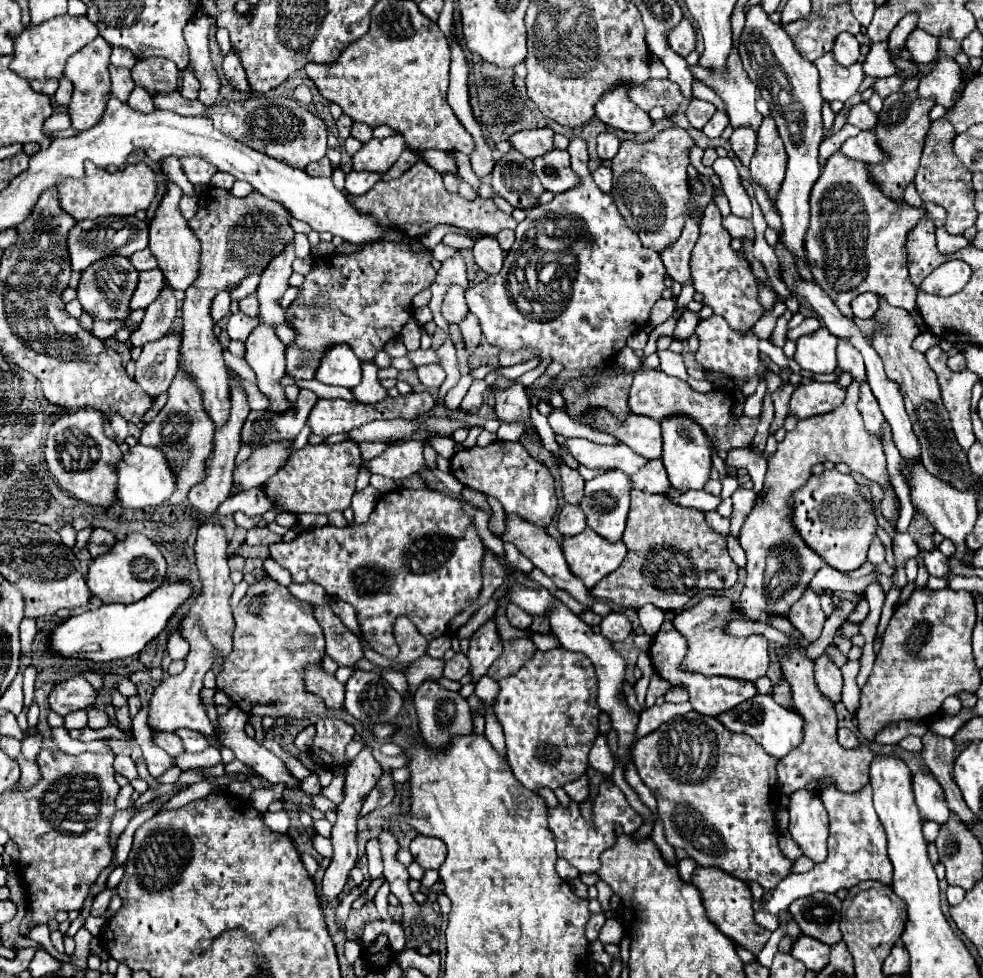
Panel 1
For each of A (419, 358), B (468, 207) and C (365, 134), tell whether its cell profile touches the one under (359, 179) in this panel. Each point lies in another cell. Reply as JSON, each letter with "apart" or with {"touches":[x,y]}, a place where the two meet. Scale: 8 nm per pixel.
{"A":"apart","B":{"touches":[366,192]},"C":"apart"}

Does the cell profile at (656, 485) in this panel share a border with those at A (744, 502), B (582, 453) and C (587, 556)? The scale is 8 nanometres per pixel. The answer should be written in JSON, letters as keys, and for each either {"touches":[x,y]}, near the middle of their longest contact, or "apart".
{"A":"apart","B":{"touches":[639,469]},"C":"apart"}

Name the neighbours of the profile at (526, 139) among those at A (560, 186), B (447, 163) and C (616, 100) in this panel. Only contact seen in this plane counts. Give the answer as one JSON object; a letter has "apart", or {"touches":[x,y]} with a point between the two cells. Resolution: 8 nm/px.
{"A":{"touches":[543,154]},"B":"apart","C":"apart"}

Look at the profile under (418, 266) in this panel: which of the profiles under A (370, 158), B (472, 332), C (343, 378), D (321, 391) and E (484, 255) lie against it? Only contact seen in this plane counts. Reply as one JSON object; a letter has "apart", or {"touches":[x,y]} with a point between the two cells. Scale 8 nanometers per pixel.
{"A":"apart","B":"apart","C":{"touches":[334,346]},"D":{"touches":[299,379]},"E":"apart"}

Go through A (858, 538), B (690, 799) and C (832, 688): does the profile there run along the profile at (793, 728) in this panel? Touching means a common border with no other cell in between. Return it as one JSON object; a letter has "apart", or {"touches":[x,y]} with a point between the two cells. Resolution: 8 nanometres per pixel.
{"A":"apart","B":{"touches":[749,736]},"C":"apart"}

